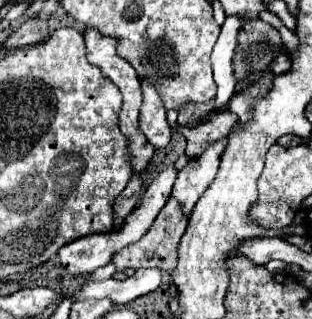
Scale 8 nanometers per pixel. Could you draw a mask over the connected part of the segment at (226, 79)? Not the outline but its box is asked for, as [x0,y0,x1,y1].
[211,16,239,108]

